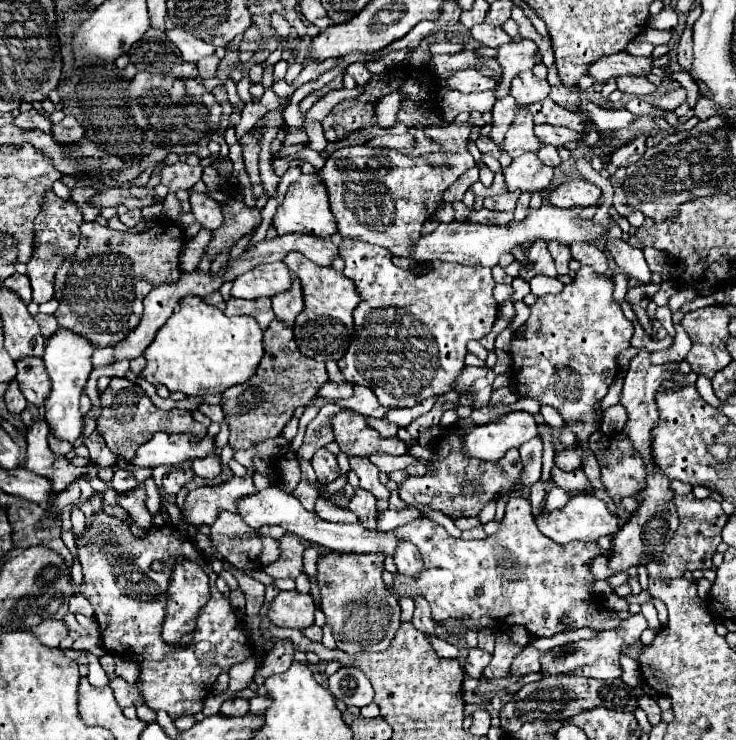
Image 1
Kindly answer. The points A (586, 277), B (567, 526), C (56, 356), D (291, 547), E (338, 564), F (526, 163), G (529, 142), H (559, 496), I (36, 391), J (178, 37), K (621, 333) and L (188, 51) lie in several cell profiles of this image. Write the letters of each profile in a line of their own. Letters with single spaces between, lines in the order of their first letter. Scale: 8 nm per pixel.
A K
B
C
D
E
F
G
H
I
J L

